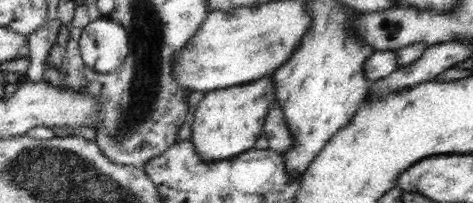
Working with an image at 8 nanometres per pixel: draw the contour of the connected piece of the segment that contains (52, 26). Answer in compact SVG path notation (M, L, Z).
M46 19L46 22L34 34L29 36L25 53L30 57L30 65L26 71L26 78L30 82L43 80L45 60L48 58L54 42L56 42L61 26L60 19Z

